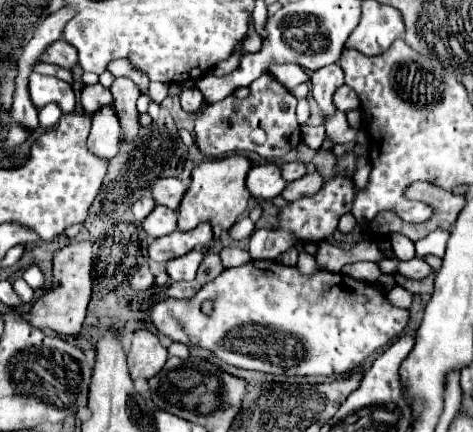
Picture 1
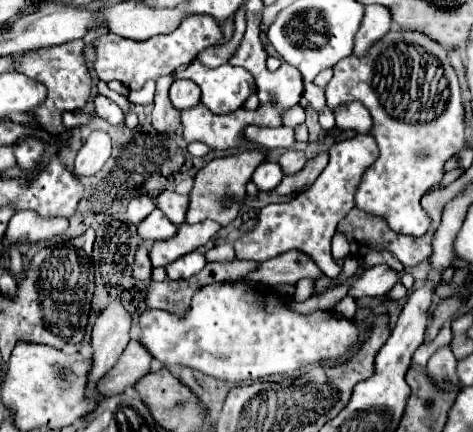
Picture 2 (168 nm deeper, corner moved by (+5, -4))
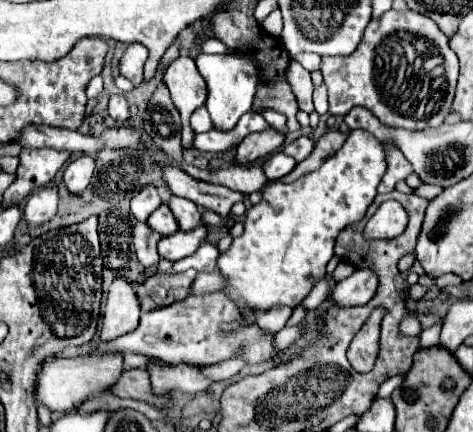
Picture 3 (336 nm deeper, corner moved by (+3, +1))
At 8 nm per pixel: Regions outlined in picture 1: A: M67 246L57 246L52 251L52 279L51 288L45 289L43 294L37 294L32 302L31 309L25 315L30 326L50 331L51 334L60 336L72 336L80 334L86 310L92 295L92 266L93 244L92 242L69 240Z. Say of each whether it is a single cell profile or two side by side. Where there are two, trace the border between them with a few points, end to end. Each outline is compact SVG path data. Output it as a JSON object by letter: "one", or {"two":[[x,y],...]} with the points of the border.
{"A":"one"}

